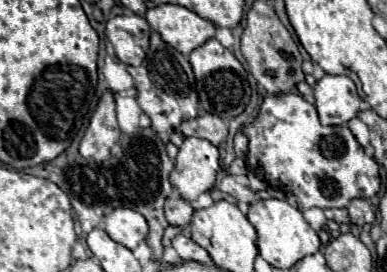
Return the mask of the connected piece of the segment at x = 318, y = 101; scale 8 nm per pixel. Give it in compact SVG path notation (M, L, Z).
M325 75L315 85L315 107L323 125L343 125L357 117L361 97L345 75Z

